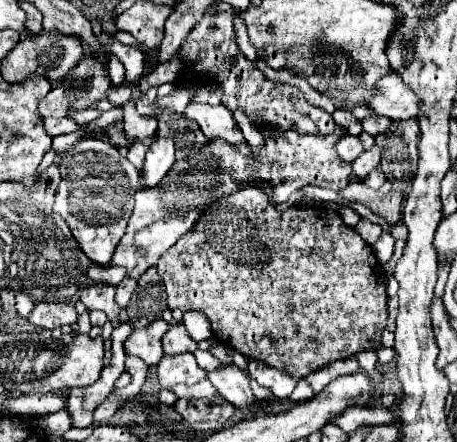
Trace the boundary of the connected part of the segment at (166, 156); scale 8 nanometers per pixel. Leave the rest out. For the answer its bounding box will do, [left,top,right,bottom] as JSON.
[144,136,176,186]

